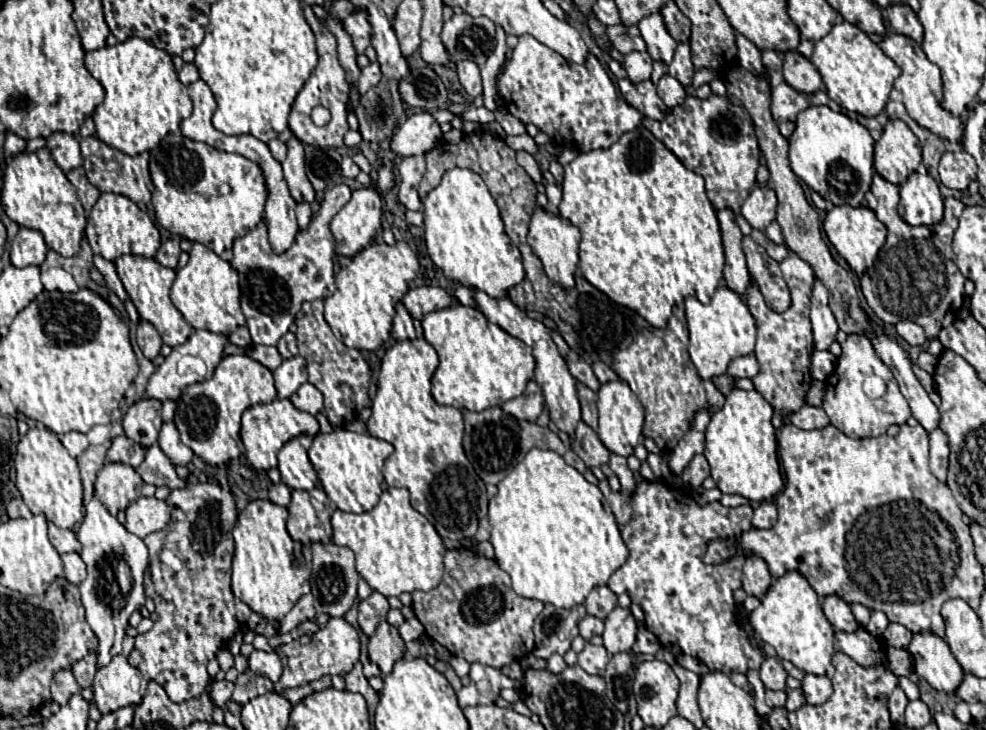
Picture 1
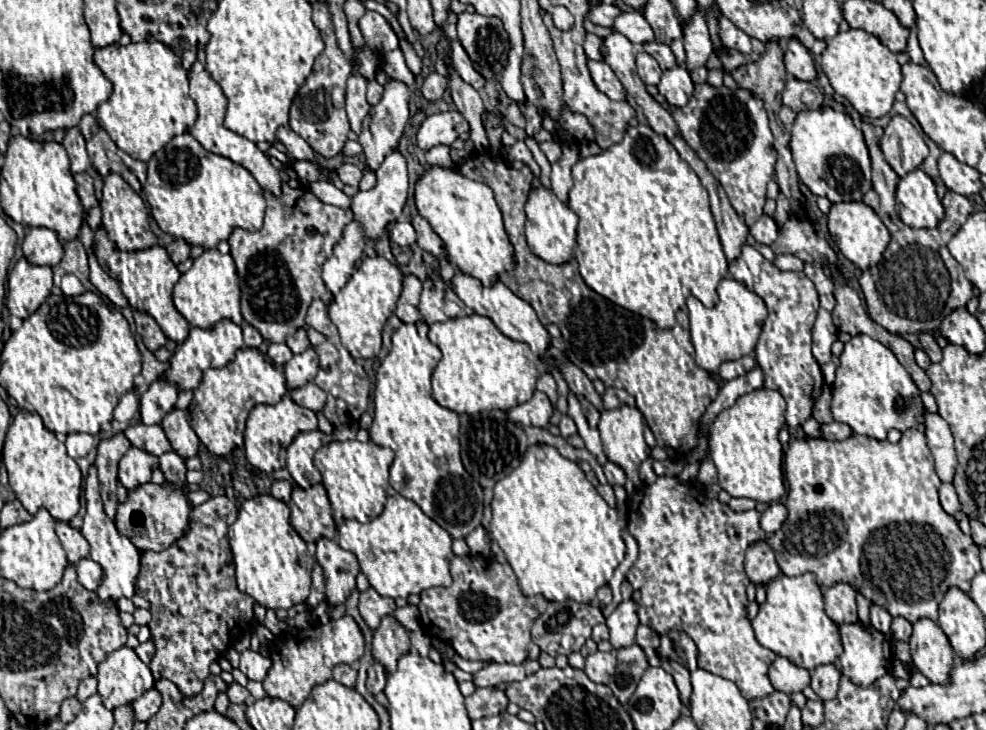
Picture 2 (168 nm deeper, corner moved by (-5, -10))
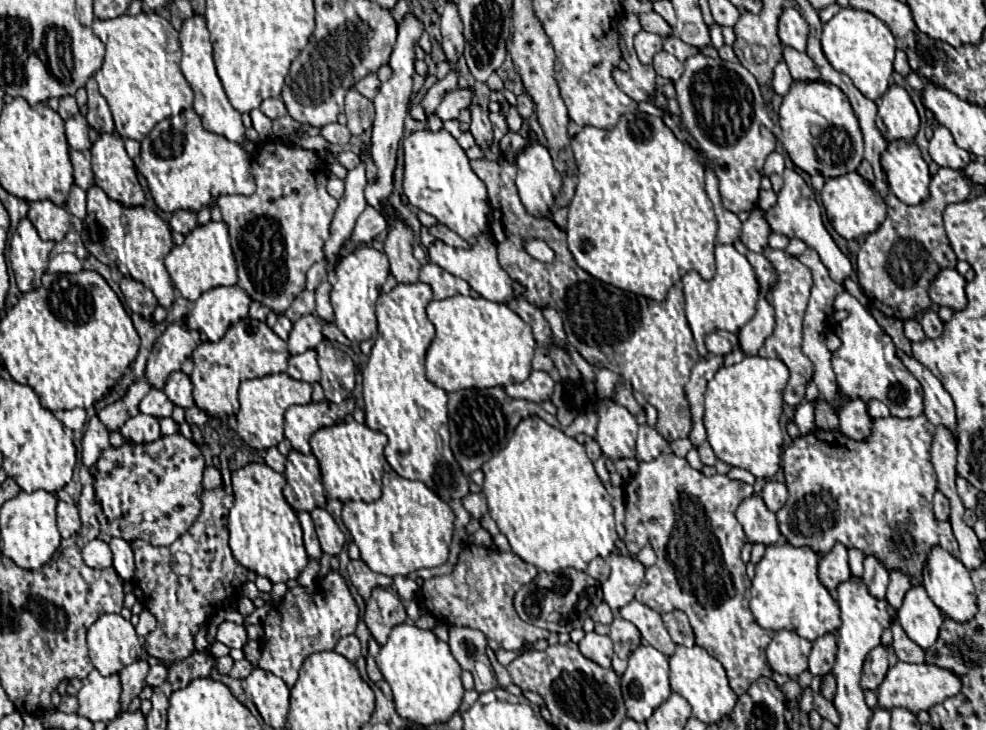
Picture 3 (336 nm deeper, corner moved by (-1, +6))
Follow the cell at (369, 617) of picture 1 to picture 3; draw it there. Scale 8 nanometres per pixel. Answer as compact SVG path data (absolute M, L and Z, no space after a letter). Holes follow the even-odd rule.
M350 560L350 564L348 564L348 574L350 574L352 584L358 588L360 596L362 596L364 600L370 598L370 592L372 592L376 586L384 586L384 588L392 586L392 578L390 578L390 576L372 572L362 560Z

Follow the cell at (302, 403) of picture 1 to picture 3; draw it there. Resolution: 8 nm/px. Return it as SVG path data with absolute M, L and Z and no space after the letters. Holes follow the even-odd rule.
M306 350L302 354L290 356L286 372L296 380L304 380L310 384L318 382L320 380L320 368L318 368L318 360L316 360L316 350Z

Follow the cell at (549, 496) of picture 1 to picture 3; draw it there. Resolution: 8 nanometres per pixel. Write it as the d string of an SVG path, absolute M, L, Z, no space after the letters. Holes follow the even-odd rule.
M538 416L524 418L510 442L492 456L486 464L482 464L484 472L484 496L488 500L488 510L500 532L508 538L512 550L526 562L542 568L544 572L558 572L562 568L578 568L586 570L590 560L596 556L608 558L614 550L614 542L618 538L614 528L614 510L610 504L610 496L600 482L592 460L586 456L586 450L576 438L566 436L560 428L546 424Z

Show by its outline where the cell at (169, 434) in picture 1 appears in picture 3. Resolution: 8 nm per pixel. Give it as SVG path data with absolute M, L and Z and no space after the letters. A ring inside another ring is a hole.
M172 372L166 380L166 386L164 386L164 392L170 396L170 400L176 404L176 406L182 406L182 408L190 408L194 406L194 398L192 398L192 382L190 382L190 376L186 376L184 372Z

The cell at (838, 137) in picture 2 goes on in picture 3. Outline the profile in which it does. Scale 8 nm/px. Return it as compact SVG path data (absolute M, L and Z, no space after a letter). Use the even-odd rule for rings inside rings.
M794 80L788 94L782 96L778 110L778 124L782 128L782 144L792 162L808 174L822 174L824 178L854 172L864 158L864 142L858 118L846 94L826 82Z

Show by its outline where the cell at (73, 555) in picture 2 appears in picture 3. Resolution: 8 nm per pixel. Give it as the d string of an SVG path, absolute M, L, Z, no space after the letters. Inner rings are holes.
M58 502L58 528L62 538L70 538L80 528L80 514L76 504Z

